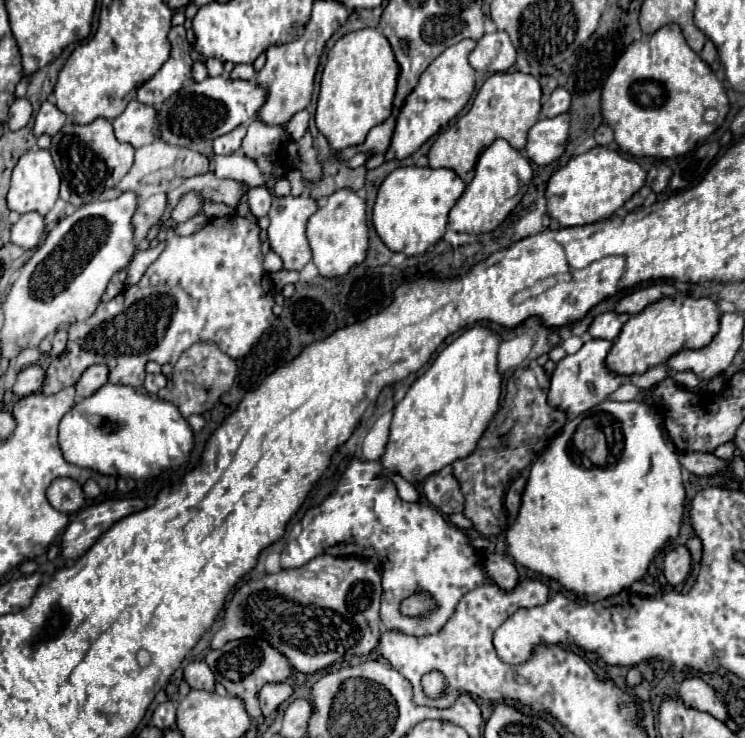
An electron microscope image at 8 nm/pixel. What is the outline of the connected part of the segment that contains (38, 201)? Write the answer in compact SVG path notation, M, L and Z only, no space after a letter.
M28 150L16 164L14 174L12 174L12 186L8 192L8 208L18 212L18 214L26 214L30 210L38 212L40 216L46 216L54 202L58 200L58 190L60 190L60 174L52 162L52 156L48 150Z

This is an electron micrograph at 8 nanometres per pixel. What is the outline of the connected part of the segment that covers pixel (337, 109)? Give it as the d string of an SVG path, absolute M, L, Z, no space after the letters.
M380 28L350 32L334 44L322 72L316 108L316 126L334 152L362 144L366 134L390 116L398 74L400 66Z

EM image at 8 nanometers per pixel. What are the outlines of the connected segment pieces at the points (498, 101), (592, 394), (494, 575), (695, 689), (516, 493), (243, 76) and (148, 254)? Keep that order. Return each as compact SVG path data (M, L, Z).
M504 72L492 74L476 94L476 100L468 114L458 118L456 128L444 130L428 152L428 160L432 168L448 168L454 170L466 184L474 178L474 166L478 156L498 138L510 142L512 148L522 150L526 146L528 130L540 118L540 82L522 72Z
M588 340L576 354L564 356L556 364L556 370L552 374L548 404L566 412L568 418L576 418L578 414L582 414L582 412L598 406L600 402L604 402L618 386L622 386L626 382L632 382L642 390L650 390L650 386L655 386L660 380L664 380L668 376L668 368L664 365L650 368L644 374L632 374L632 376L614 374L612 370L606 368L606 354L610 352L610 348L612 348L610 340Z
M488 554L484 560L484 568L486 568L486 574L502 590L512 590L512 586L516 586L516 582L518 582L518 572L516 572L514 564L508 558L504 558L502 554Z
M686 678L678 690L676 696L680 702L684 702L684 706L712 714L716 720L726 722L728 720L728 710L726 706L718 700L716 692L700 678Z
M516 478L516 480L512 482L512 486L508 488L508 492L506 492L506 502L504 502L504 506L506 506L506 510L508 510L508 514L510 514L512 518L518 516L520 498L522 498L524 486L526 486L526 480L524 480L524 478Z
M236 64L234 70L230 72L230 78L240 78L240 80L252 80L254 78L254 68L250 64Z
M160 244L158 248L148 248L146 252L144 252L144 250L138 250L138 252L134 254L134 258L132 258L130 266L128 266L128 280L126 280L128 286L138 284L138 280L142 278L142 274L144 274L146 268L152 264L152 260L160 254L162 248L164 248L164 244Z

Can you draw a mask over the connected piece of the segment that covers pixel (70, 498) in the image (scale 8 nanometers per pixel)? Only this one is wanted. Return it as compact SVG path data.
M58 478L50 484L46 492L50 504L66 514L76 514L84 506L84 492L82 486L72 478Z

